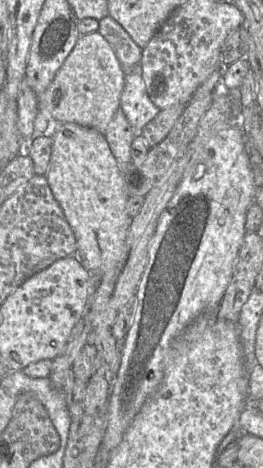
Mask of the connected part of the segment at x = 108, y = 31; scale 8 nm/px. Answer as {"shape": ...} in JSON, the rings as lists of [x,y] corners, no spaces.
{"shape":[[[106,16],[99,20],[99,28],[97,32],[100,33],[113,48],[115,55],[118,58],[124,71],[125,80],[125,75],[131,73],[140,65],[142,57],[141,47],[134,42],[127,31],[111,16]]]}

